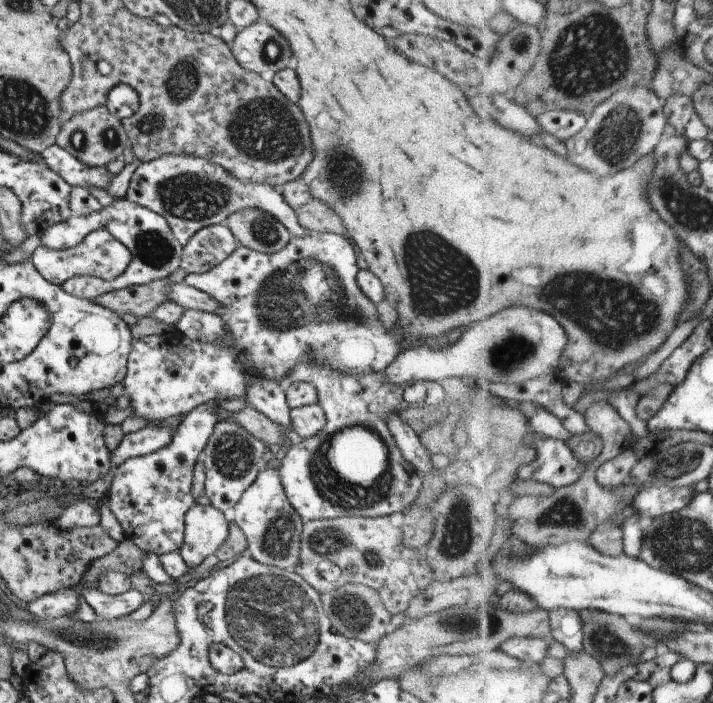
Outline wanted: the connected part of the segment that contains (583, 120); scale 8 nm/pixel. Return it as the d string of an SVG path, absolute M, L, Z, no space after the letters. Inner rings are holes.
M558 109L548 111L544 115L539 116L538 120L547 132L560 141L566 142L566 140L574 138L576 134L586 128L589 117L578 111Z

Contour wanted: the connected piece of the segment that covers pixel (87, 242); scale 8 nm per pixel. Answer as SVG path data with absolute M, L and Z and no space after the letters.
M98 229L90 232L80 244L63 251L54 250L41 244L33 252L30 261L48 282L61 285L72 277L83 275L100 277L107 281L114 280L125 272L131 260L128 247L118 242L110 232Z

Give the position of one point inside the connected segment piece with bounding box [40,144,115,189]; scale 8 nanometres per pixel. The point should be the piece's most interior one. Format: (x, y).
(75, 172)

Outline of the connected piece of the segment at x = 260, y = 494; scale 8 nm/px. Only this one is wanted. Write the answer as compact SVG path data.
M276 463L258 473L253 485L240 497L234 507L234 522L242 529L247 540L246 554L256 562L292 572L299 564L303 520L286 498Z

